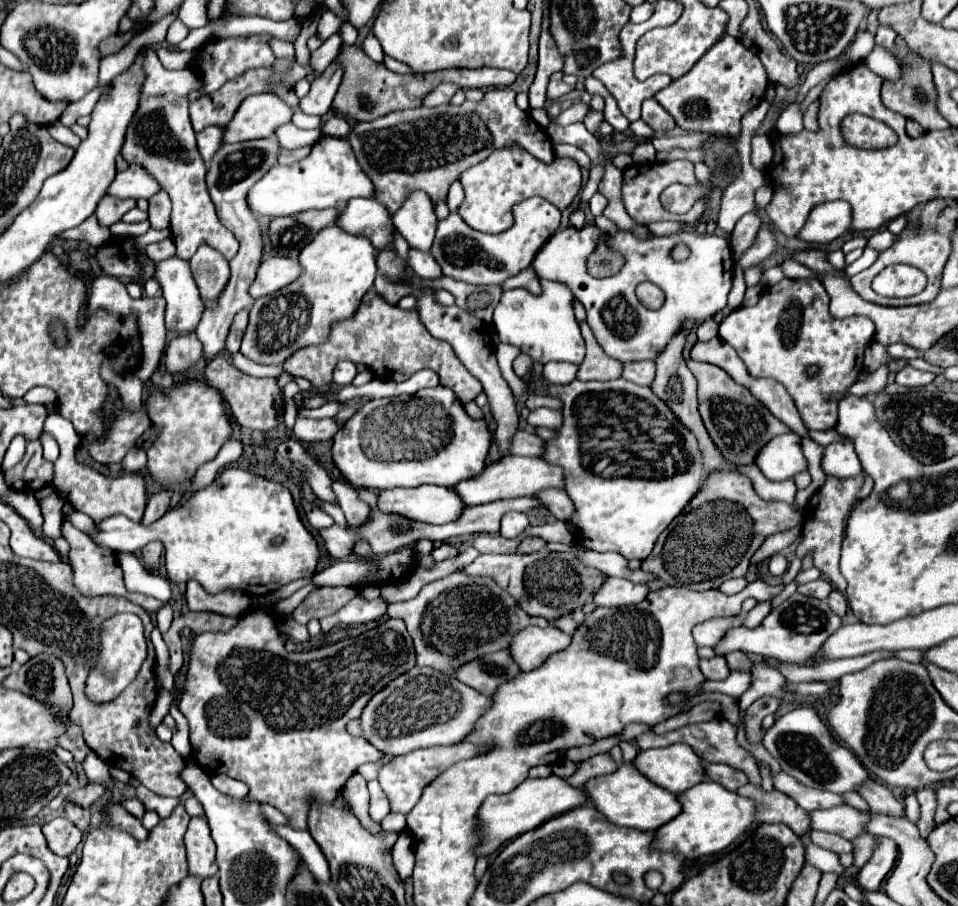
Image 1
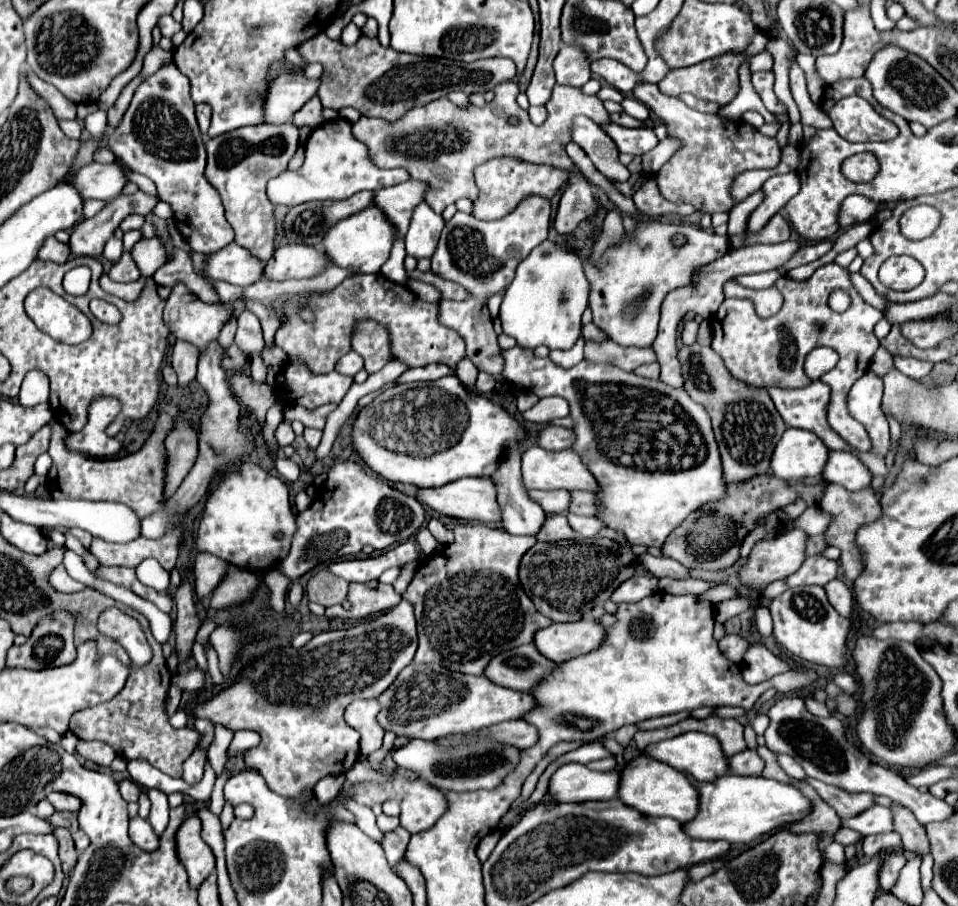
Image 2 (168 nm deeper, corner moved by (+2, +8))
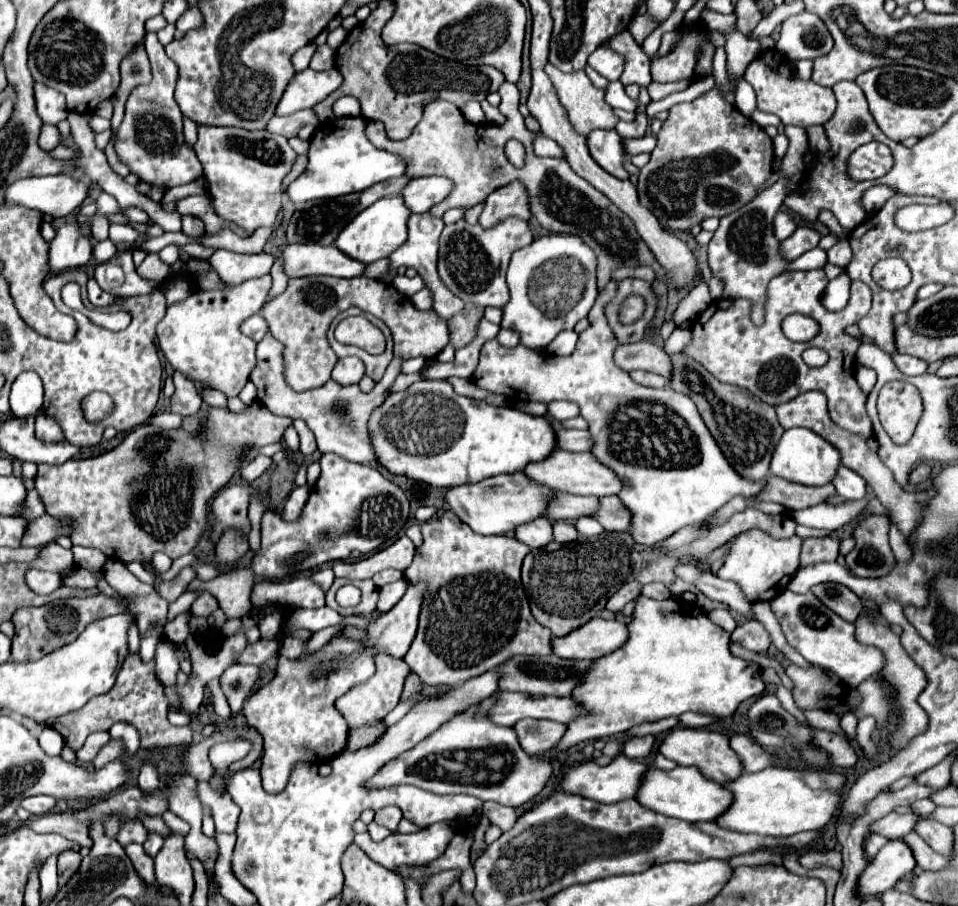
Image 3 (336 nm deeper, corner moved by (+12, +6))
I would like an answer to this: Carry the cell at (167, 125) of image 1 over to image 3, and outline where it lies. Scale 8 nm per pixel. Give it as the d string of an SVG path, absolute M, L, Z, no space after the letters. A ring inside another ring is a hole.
M146 33L144 45L146 45L146 53L152 65L152 81L148 85L138 85L132 89L126 101L124 121L116 131L114 151L118 159L124 165L128 165L130 173L138 175L140 181L156 185L160 189L170 189L170 187L200 179L202 165L194 149L184 141L182 113L174 99L178 69L174 61L166 57L164 47L156 39L156 33Z

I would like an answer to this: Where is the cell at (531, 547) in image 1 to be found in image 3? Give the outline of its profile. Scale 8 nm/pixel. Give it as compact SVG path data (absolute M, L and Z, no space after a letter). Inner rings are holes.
M554 521L552 529L554 529L554 541L558 541L558 543L570 543L570 541L574 541L578 537L578 531L574 529L572 523Z

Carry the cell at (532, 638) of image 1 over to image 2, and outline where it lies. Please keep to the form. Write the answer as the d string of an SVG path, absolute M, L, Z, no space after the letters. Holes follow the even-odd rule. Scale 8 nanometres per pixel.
M582 619L576 623L552 623L550 627L536 631L534 645L542 655L554 659L554 663L564 663L598 649L604 639L606 629L598 621Z

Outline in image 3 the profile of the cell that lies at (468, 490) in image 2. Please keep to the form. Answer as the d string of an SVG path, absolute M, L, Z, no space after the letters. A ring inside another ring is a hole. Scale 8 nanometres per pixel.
M514 473L514 475L488 477L474 485L458 485L456 489L448 489L444 499L450 505L450 509L456 513L456 517L468 523L476 533L504 535L508 531L514 531L516 525L544 515L550 493L552 493L550 489L532 483L524 473Z

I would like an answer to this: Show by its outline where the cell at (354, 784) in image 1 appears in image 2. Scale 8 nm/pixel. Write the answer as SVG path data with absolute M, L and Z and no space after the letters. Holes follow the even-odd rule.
M398 825L394 831L390 831L390 833L384 835L382 849L384 849L386 859L388 859L388 863L390 863L392 869L394 869L394 867L400 863L400 859L404 857L404 851L406 851L406 843L408 843L408 841L410 841L410 833L408 833L402 825Z

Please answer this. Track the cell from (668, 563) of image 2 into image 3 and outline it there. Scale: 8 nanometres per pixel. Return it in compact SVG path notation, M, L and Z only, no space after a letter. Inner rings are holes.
M678 565L676 575L686 583L696 585L708 599L720 601L744 617L752 617L750 601L746 601L746 597L742 595L742 591L738 589L736 583L724 581L724 579L720 579L708 571L700 571L700 569L688 567L688 565Z

